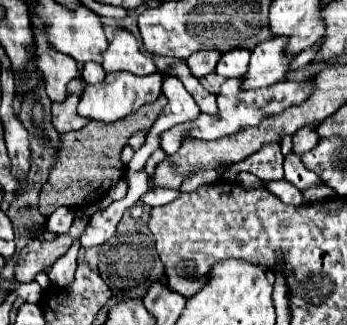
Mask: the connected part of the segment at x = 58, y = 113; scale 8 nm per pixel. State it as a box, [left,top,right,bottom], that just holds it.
[51,77,89,133]

